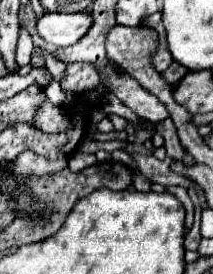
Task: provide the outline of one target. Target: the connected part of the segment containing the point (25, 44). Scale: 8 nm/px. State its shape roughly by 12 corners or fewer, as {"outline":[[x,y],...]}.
{"outline":[[20,25],[16,60],[31,65],[32,36]]}

